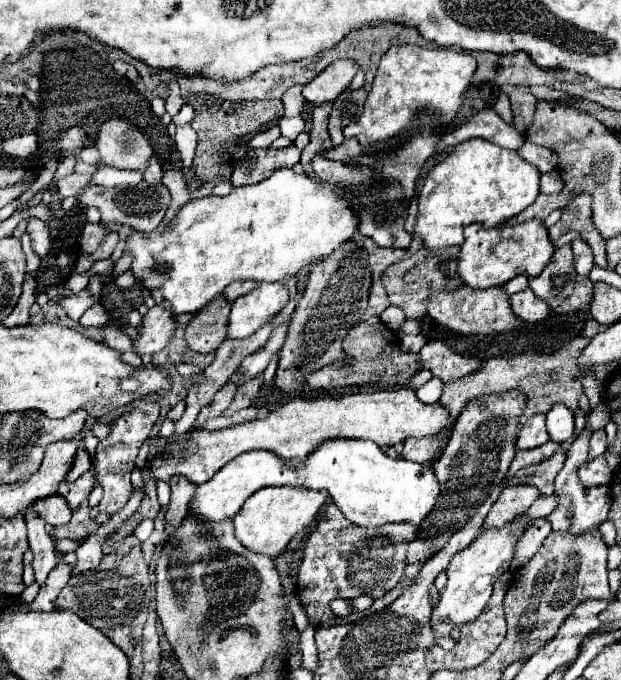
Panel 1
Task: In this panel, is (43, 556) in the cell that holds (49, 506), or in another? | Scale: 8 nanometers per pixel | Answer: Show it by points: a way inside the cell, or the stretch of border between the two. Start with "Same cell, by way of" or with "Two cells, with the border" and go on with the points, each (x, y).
Two cells, with the border (32, 506), (35, 510), (35, 513), (38, 515), (38, 518), (41, 518), (50, 528)

